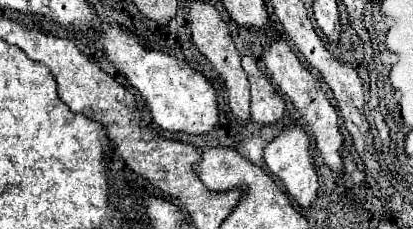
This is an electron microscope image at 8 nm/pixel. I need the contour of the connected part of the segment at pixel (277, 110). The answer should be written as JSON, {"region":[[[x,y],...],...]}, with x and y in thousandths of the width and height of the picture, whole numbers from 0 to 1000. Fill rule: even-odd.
{"region":[[[610,249],[586,258],[586,293],[605,354],[605,493],[610,528],[630,546],[668,546],[688,520],[688,432],[668,406],[663,371],[649,354],[649,336],[625,301],[620,266]]]}

